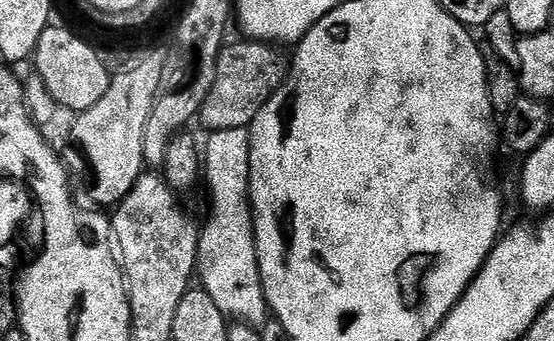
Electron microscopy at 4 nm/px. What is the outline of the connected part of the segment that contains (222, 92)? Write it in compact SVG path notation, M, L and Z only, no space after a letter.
M240 39L232 45L226 43L221 46L221 53L217 56L217 74L215 83L211 83L211 91L207 91L207 99L203 99L203 107L199 114L199 125L205 131L227 131L228 129L243 129L253 124L255 115L271 99L271 95L284 83L287 76L287 61L281 58L276 44L262 43L252 39Z

